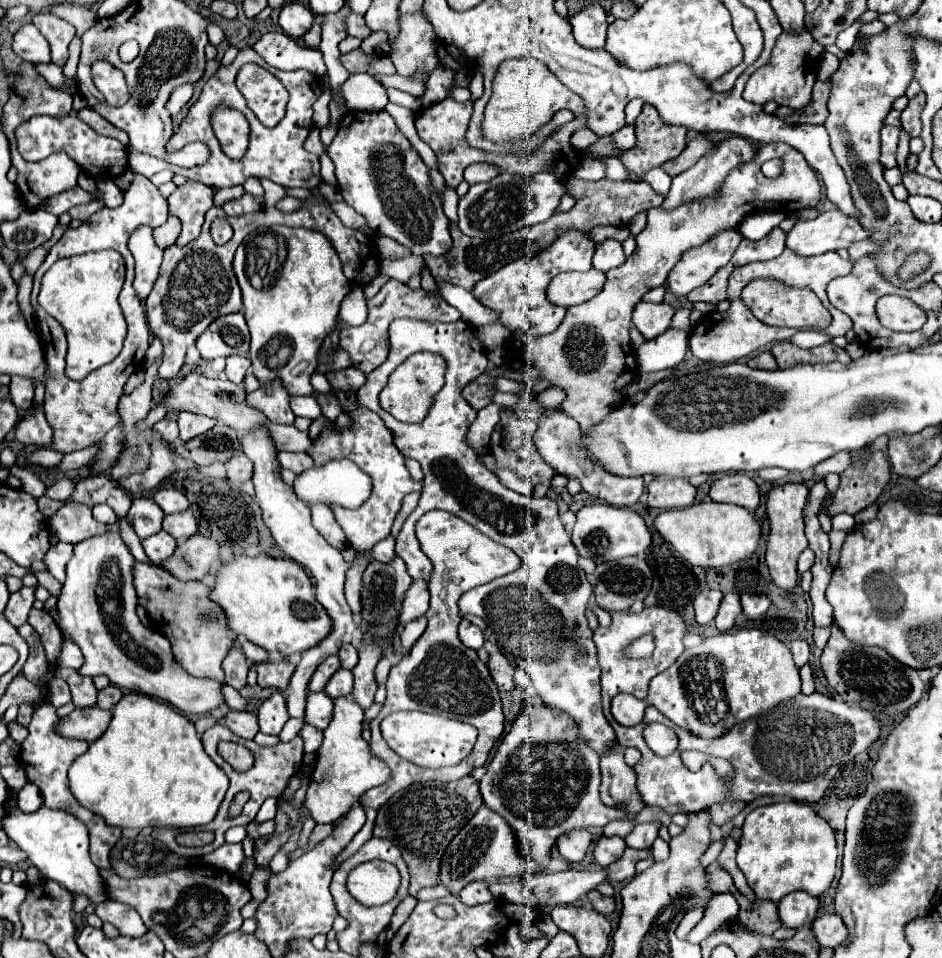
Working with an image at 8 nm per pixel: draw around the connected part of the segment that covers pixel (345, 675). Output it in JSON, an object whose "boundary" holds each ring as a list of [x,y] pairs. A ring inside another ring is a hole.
{"boundary":[[[339,669],[331,679],[329,683],[325,685],[325,693],[331,697],[331,699],[337,699],[337,697],[345,697],[349,695],[353,689],[353,673],[351,671],[345,671],[345,669]]]}

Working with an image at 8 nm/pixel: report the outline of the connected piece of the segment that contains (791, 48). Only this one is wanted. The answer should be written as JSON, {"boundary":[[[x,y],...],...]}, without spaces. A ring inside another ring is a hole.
{"boundary":[[[807,29],[803,33],[781,33],[771,59],[767,65],[763,65],[761,69],[757,69],[743,91],[743,97],[747,101],[753,103],[767,103],[767,101],[777,101],[779,105],[789,105],[789,107],[805,107],[811,101],[811,89],[815,83],[815,65],[817,65],[817,57],[821,55],[823,47],[819,43],[813,41],[813,37],[807,33]]]}

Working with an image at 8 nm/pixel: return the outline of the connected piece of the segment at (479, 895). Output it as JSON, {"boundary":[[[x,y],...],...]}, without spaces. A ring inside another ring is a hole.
{"boundary":[[[473,881],[473,883],[469,883],[469,885],[459,893],[459,899],[461,899],[465,905],[481,905],[481,903],[491,901],[493,895],[489,893],[485,881],[479,881],[479,883]]]}

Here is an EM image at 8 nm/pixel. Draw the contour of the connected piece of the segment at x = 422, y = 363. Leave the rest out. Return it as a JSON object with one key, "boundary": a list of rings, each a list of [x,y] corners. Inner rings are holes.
{"boundary":[[[419,353],[407,359],[397,371],[389,377],[387,387],[381,393],[381,403],[387,413],[405,423],[419,423],[431,409],[433,397],[441,391],[445,383],[445,361],[435,353]]]}

